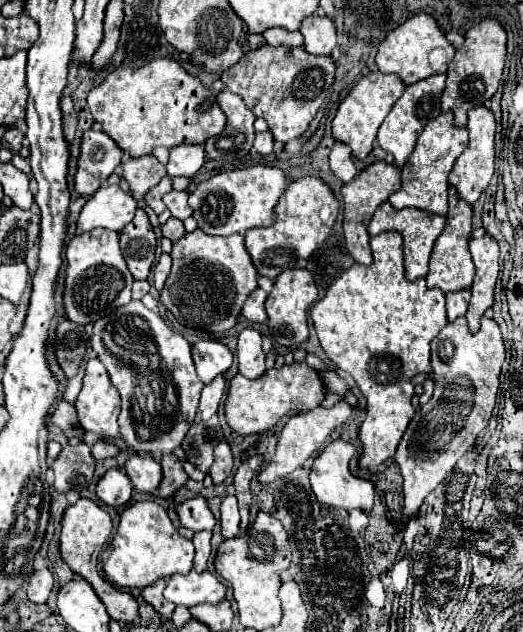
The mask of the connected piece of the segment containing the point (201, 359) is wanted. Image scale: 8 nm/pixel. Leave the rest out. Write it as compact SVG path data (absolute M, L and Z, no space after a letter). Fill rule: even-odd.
M199 341L193 345L193 363L199 379L209 383L233 365L233 353L219 341Z

